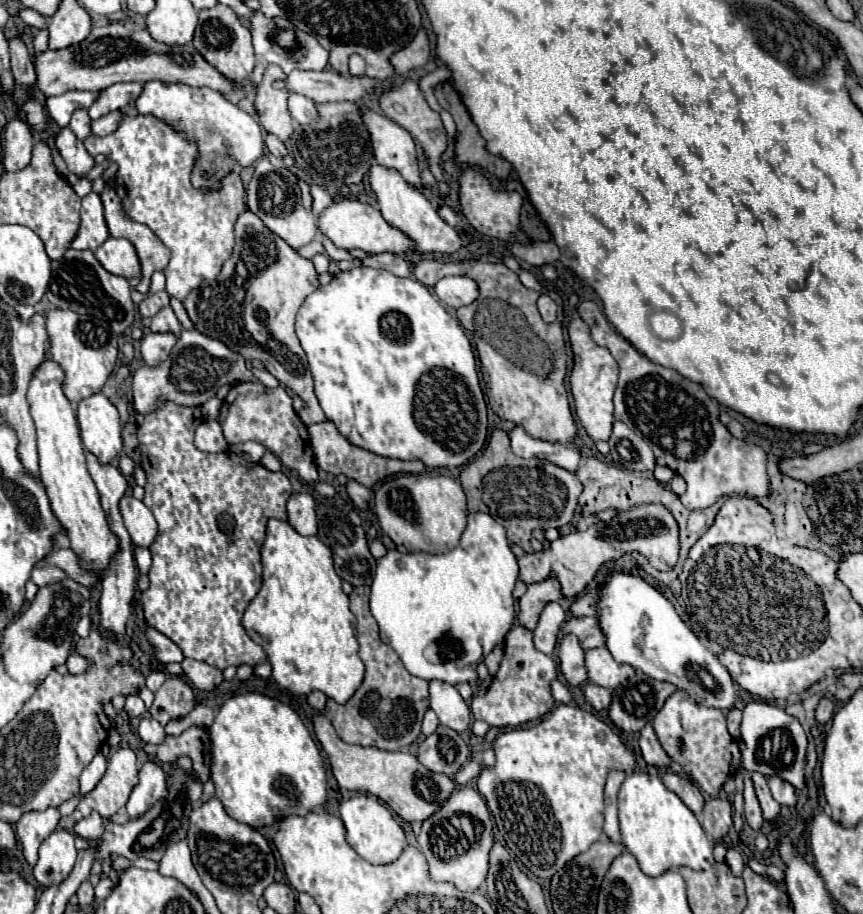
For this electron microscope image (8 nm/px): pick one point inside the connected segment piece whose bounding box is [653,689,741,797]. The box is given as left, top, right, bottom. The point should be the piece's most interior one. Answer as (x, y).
(695, 736)

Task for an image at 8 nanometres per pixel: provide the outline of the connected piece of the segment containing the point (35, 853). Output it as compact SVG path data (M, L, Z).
M45 809L45 811L31 811L25 813L17 821L17 835L23 845L23 855L27 863L33 867L39 859L39 847L47 835L51 835L57 829L61 815L57 809Z

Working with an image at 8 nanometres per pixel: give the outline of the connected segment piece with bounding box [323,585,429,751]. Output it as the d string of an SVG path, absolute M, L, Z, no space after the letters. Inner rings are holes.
M363 585L363 587L355 587L355 591L349 595L351 611L357 617L359 657L365 663L365 679L363 679L361 687L355 691L355 695L345 705L339 705L333 699L327 699L327 707L323 711L323 715L331 721L339 739L343 739L345 743L353 743L353 745L361 745L361 747L377 747L377 749L383 749L383 751L401 751L401 749L413 745L421 735L421 721L423 721L423 715L429 707L429 693L427 693L429 683L425 679L413 677L405 669L405 665L401 663L397 653L381 641L379 627L377 627L371 611L369 611L369 591L371 589L367 585Z

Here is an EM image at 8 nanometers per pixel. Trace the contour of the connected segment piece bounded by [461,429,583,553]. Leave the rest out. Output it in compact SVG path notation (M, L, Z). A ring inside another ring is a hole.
M495 429L483 455L463 467L461 485L467 495L469 511L489 513L499 525L505 527L507 539L527 553L531 551L533 531L547 531L549 527L559 529L571 523L577 509L577 499L583 491L583 485L575 473L553 463L543 463L537 457L521 459L513 455L509 437L503 429Z

